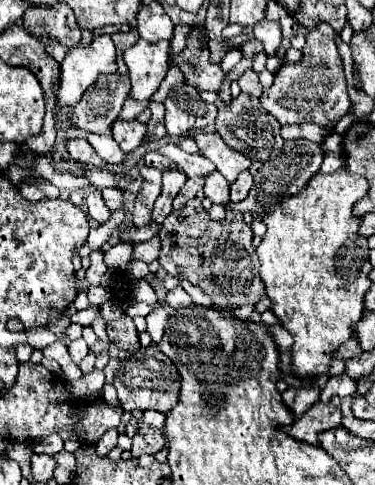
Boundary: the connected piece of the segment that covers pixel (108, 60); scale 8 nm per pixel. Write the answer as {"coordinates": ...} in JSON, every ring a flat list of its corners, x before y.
{"coordinates":[[109,35,93,39,93,43,87,49,73,47,61,63,57,109,77,105,85,89,97,81,99,73,115,73,115,59,117,49]]}

